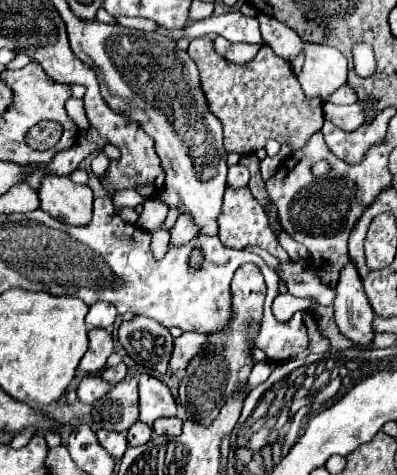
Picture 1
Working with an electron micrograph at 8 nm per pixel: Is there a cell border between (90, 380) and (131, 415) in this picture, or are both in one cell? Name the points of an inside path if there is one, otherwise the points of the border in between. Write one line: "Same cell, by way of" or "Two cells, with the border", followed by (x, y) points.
Two cells, with the border (92, 405), (93, 403), (96, 403), (99, 399), (102, 399), (103, 395), (106, 395), (112, 389), (112, 386)

